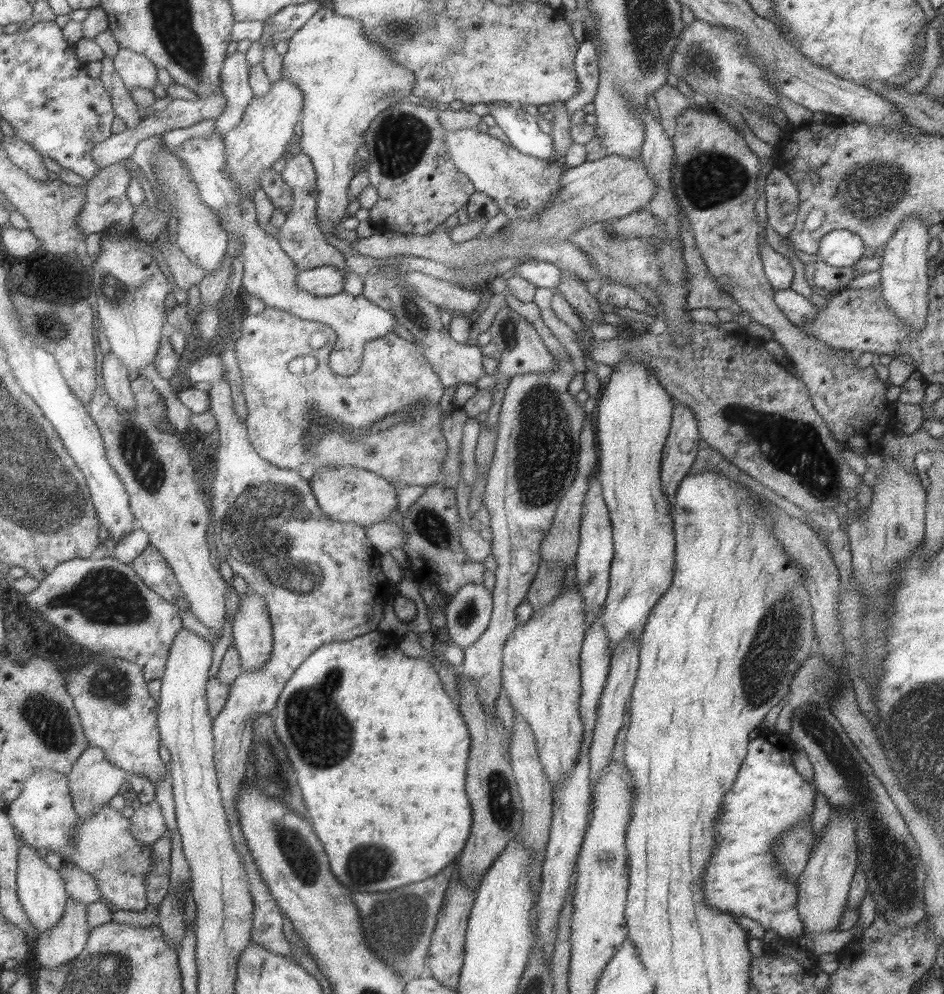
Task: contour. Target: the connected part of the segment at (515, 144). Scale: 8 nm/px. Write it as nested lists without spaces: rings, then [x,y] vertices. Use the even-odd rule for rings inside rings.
[[[495,102],[490,104],[489,115],[495,121],[495,124],[506,134],[507,140],[511,146],[520,153],[527,154],[544,161],[555,158],[555,150],[550,135],[539,130],[536,123],[536,117],[529,115],[524,108],[510,103]]]

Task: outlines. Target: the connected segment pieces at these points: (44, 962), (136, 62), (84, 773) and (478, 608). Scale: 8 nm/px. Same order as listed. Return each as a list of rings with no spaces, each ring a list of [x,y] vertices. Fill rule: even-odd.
[[[67,897],[63,916],[57,920],[57,924],[47,928],[45,932],[38,935],[36,945],[34,946],[35,960],[39,962],[41,967],[45,969],[57,969],[83,950],[90,931],[90,928],[86,924],[85,908],[85,905],[71,900],[71,897]]]
[[[118,48],[112,58],[115,72],[120,76],[125,89],[152,90],[156,81],[157,67],[143,55],[126,48]]]
[[[88,746],[77,757],[73,767],[66,775],[68,781],[68,792],[73,802],[73,811],[77,817],[87,819],[95,813],[95,809],[103,805],[107,805],[111,797],[118,794],[121,786],[125,784],[128,777],[125,770],[113,767],[105,760],[102,748],[96,746]]]
[[[481,583],[464,584],[449,599],[443,611],[446,616],[445,626],[448,630],[451,644],[456,644],[460,649],[464,649],[478,639],[478,636],[484,631],[489,622],[492,611],[491,592],[485,589]]]

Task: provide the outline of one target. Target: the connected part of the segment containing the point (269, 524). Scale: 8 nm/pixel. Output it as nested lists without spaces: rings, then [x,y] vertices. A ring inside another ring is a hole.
[[[209,354],[200,363],[190,366],[182,363],[182,370],[185,378],[191,384],[207,382],[211,386],[208,390],[210,398],[208,410],[217,422],[219,432],[217,446],[215,446],[215,476],[212,482],[215,546],[231,571],[244,579],[247,588],[264,598],[272,626],[272,647],[271,656],[261,670],[242,670],[232,680],[221,712],[212,718],[213,770],[215,770],[221,806],[229,821],[231,842],[243,861],[250,884],[249,894],[253,900],[251,942],[291,959],[290,947],[281,931],[283,915],[273,897],[269,895],[268,888],[260,879],[259,871],[256,870],[236,819],[235,800],[241,788],[248,751],[252,745],[252,726],[260,714],[268,714],[275,708],[278,696],[287,679],[292,676],[301,661],[316,648],[322,644],[349,640],[378,629],[377,623],[382,618],[383,606],[389,599],[392,599],[390,591],[392,583],[383,575],[379,559],[381,554],[368,541],[362,526],[352,522],[329,519],[318,507],[308,481],[301,478],[297,471],[277,468],[255,452],[248,439],[245,424],[239,420],[240,416],[232,407],[230,386],[222,375],[224,370],[221,370],[221,366],[220,356]]]

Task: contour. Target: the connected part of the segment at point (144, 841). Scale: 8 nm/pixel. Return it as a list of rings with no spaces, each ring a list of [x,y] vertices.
[[[153,800],[139,806],[129,818],[129,833],[143,847],[149,847],[166,833],[166,824],[159,804]]]

